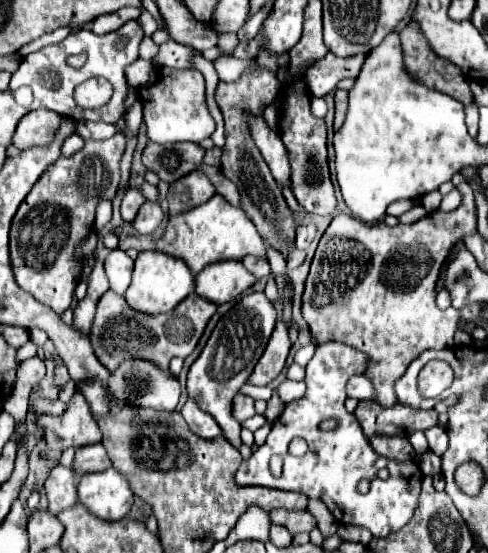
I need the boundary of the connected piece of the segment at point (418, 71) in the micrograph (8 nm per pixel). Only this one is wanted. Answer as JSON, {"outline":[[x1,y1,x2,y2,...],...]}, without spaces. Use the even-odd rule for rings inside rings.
{"outline":[[410,22,402,32,400,32,400,40,402,40,402,50,404,50,404,60,406,60,406,70,410,72,410,76,430,88,436,88,444,94,450,94,452,98,460,100,462,104,470,104,472,102,472,94,470,94,470,86,468,80,462,76,460,68,450,64,448,60,442,60,428,44,428,40,422,36,422,30,418,26,418,22]]}

